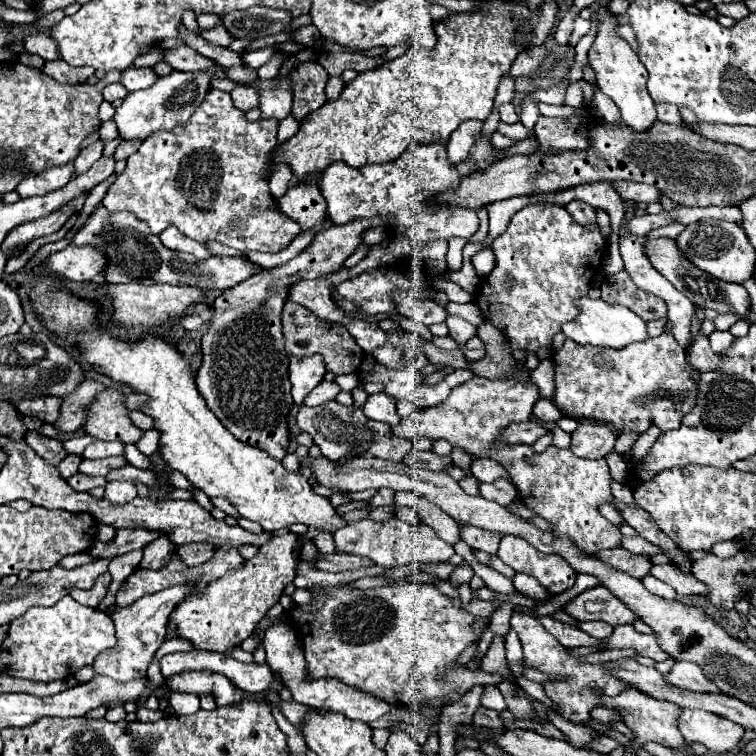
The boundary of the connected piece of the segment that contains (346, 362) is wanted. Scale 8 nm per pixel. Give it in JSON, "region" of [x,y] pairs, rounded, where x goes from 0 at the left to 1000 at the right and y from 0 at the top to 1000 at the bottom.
{"region":[[[378,398],[376,411],[373,411],[373,430],[376,430],[381,470],[402,472],[402,470],[423,467],[429,472],[429,480],[431,480],[434,491],[439,491],[444,496],[474,493],[474,488],[479,483],[479,475],[481,475],[481,464],[471,456],[471,451],[463,446],[463,440],[455,435],[455,430],[434,427],[434,425],[426,425],[426,422],[418,425],[418,417],[413,417],[413,411],[407,411],[405,406],[399,406],[389,398]]]}

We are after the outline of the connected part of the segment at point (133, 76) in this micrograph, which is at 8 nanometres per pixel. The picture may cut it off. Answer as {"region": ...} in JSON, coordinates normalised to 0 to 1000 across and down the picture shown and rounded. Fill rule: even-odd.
{"region":[[[172,89],[172,91],[161,94],[161,104],[159,104],[159,110],[161,110],[169,120],[193,118],[193,115],[198,115],[204,107],[206,107],[206,97],[204,97],[198,89],[193,89],[193,91],[177,91],[177,89]]]}

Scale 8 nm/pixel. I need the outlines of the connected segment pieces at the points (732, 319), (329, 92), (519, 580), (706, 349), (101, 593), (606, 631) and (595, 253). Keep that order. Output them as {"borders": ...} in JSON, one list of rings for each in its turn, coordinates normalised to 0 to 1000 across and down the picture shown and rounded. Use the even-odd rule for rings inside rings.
{"borders":[[[[950,417],[947,422],[944,422],[944,427],[947,427],[947,435],[952,435],[952,438],[963,438],[974,425],[979,425],[979,419],[976,417]]],[[[450,99],[437,102],[434,110],[431,110],[431,128],[434,128],[437,134],[439,134],[439,131],[447,131],[450,123],[452,123],[452,118],[455,118],[455,107],[452,107],[452,102],[450,102]]],[[[683,758],[683,763],[677,766],[677,771],[680,771],[680,776],[683,776],[683,782],[688,782],[688,784],[696,784],[698,790],[704,790],[704,792],[712,792],[714,798],[722,798],[725,792],[728,792],[728,787],[725,787],[725,782],[706,766],[706,763],[701,763],[701,761],[693,761],[693,758]]],[[[923,438],[918,454],[907,462],[907,475],[923,493],[947,491],[952,483],[952,470],[939,462],[937,446],[929,443],[929,438]]],[[[142,755],[124,769],[124,774],[122,774],[119,779],[114,779],[114,782],[93,782],[90,787],[93,787],[98,795],[108,798],[108,800],[128,804],[140,788],[147,767],[148,763]]],[[[770,821],[765,829],[788,845],[804,845],[810,840],[810,832],[812,832],[810,827],[799,824],[799,821]]],[[[712,266],[696,271],[680,282],[669,306],[653,316],[651,332],[656,335],[656,353],[638,374],[630,403],[640,422],[667,440],[675,462],[698,462],[709,467],[714,459],[728,459],[730,446],[741,438],[741,433],[762,419],[759,396],[778,390],[786,358],[794,353],[794,343],[802,329],[804,316],[794,306],[791,295],[772,300],[751,284],[746,271],[738,269]]]]}

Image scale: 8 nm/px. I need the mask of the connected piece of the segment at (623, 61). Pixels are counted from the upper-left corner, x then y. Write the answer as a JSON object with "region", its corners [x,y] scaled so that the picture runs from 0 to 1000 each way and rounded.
{"region":[[[794,9],[788,15],[788,28],[791,28],[791,44],[778,70],[780,89],[788,94],[788,112],[799,126],[804,126],[820,142],[825,165],[836,168],[839,173],[854,173],[868,160],[868,142],[854,120],[857,94],[852,94],[852,86],[847,83],[844,73],[815,44],[817,22],[804,9]]]}

